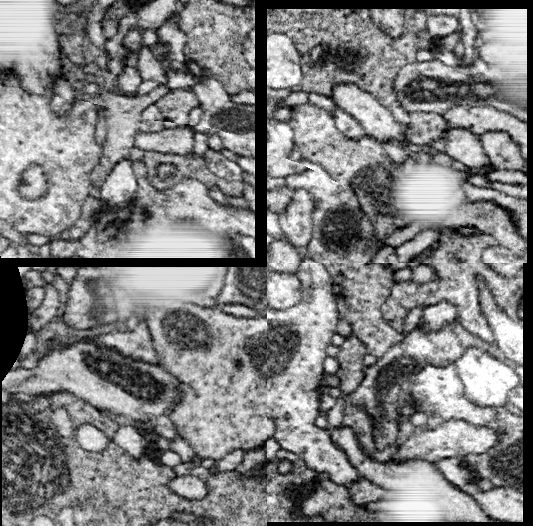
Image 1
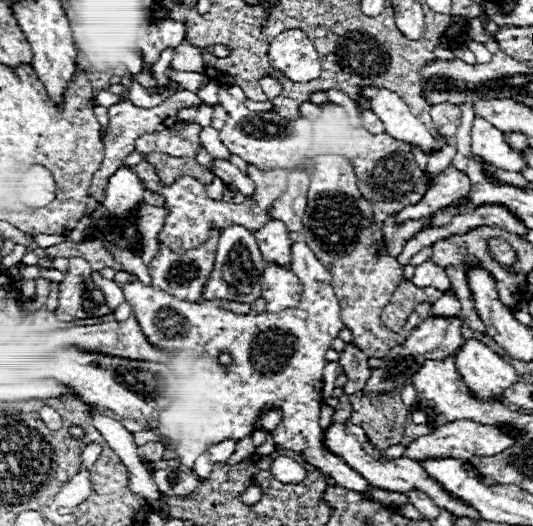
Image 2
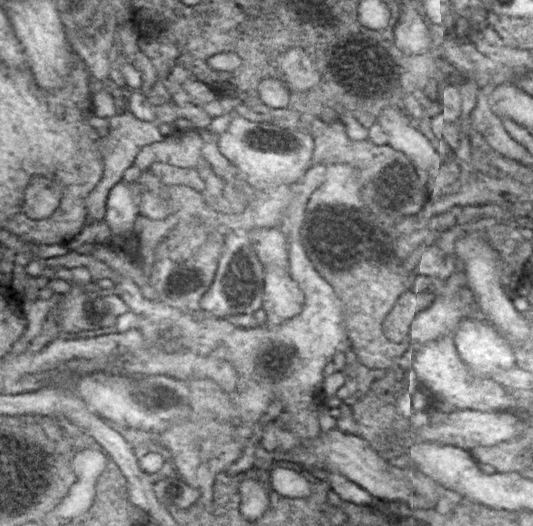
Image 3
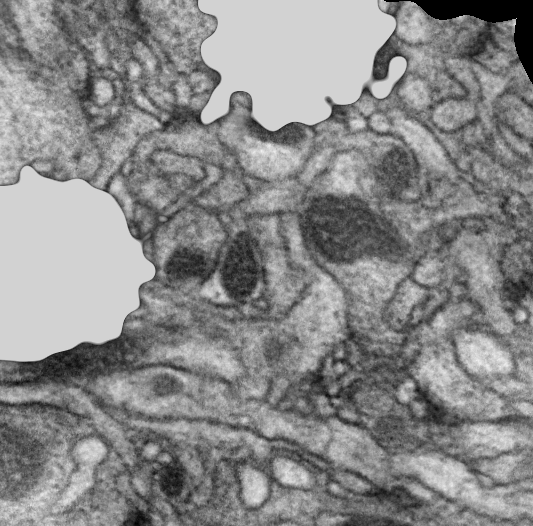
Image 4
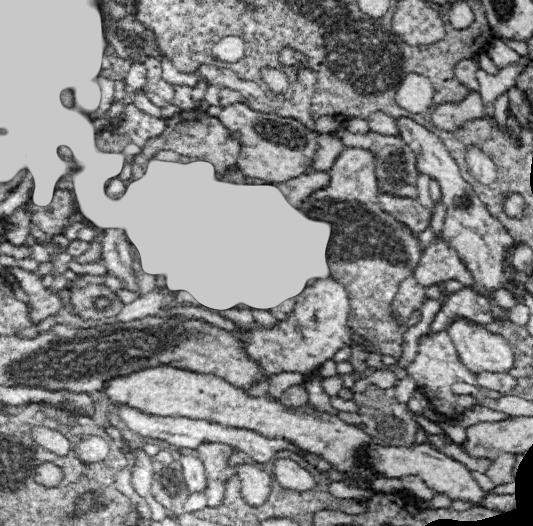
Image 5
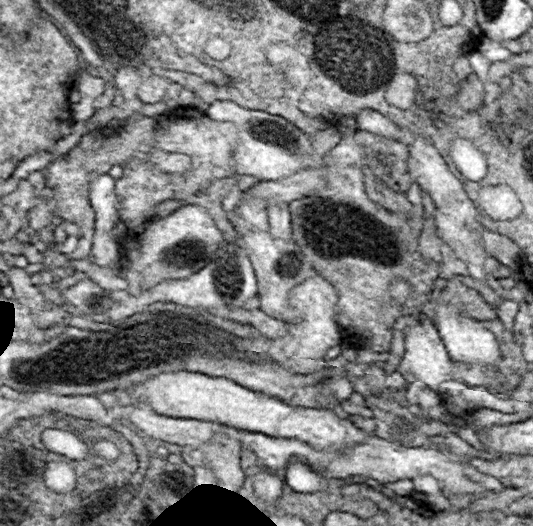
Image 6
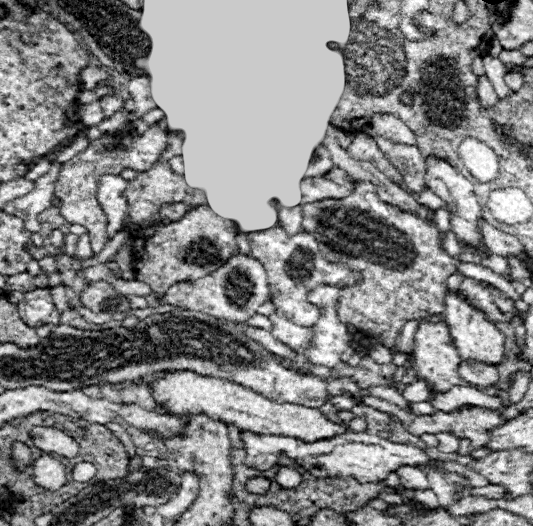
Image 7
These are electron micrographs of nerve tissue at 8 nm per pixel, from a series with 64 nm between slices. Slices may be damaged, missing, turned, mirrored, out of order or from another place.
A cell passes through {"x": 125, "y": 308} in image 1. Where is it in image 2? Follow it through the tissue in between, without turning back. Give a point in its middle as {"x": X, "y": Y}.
{"x": 114, "y": 296}

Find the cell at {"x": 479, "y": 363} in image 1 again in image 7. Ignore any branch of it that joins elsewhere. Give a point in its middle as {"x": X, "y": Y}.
{"x": 475, "y": 337}

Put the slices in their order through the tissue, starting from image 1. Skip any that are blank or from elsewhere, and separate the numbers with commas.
1, 2, 3, 4, 5, 6, 7

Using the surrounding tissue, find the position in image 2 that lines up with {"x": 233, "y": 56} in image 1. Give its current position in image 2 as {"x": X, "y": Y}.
{"x": 256, "y": 64}

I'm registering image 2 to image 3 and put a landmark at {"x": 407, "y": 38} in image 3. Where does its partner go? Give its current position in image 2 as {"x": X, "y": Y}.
{"x": 407, "y": 27}

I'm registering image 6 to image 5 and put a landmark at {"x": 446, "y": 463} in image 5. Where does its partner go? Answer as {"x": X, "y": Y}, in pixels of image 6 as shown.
{"x": 457, "y": 466}

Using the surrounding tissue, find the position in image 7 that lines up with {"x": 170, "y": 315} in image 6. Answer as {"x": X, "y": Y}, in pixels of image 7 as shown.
{"x": 181, "y": 318}

